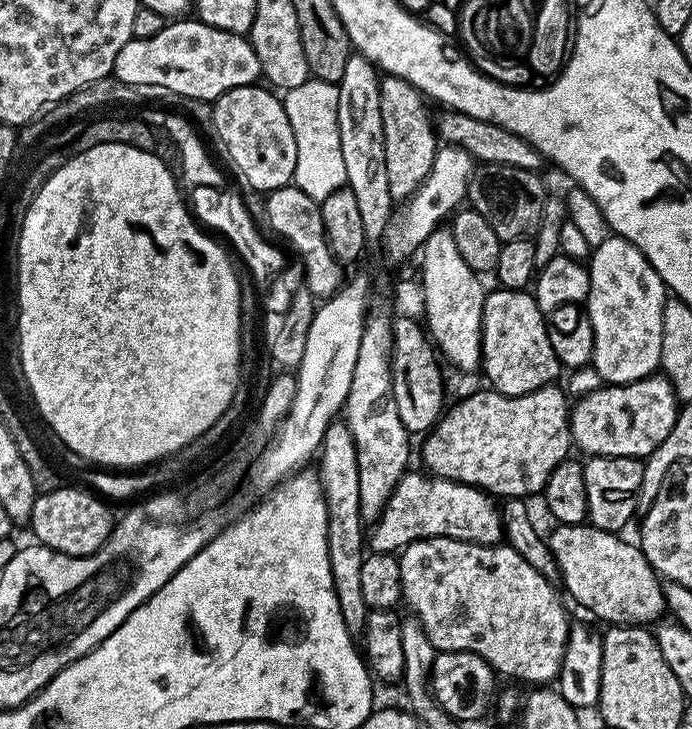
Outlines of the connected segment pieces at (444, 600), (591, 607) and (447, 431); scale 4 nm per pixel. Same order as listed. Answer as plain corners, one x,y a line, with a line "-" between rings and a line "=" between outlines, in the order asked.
439,536
438,538
416,540
414,543
408,544
399,553
398,559
402,570
403,603
405,605
408,603
412,607
411,615
426,630
426,634
430,638
432,645
436,647
437,652
473,652
482,658
486,658
489,666
501,677
513,676
516,680
529,680
529,685
532,686
548,686
559,677
570,627
568,612
564,609
563,602
560,601
561,593
558,591
557,585
553,581
547,580
542,574
538,574
538,570
534,570
534,566
530,566
530,562
526,562
526,558
522,558
522,554
518,554
518,550
511,548
507,542
471,544
454,538
442,538
=
591,522
556,524
553,529
546,539
556,559
559,579
564,579
563,591
568,591
586,611
605,620
608,626
648,626
665,615
661,577
633,541
631,544
623,540
623,535
596,528
=
555,383
547,384
544,388
534,390
530,394
522,394
521,396
504,396
495,390
487,390
488,392
476,392
473,396
468,396
465,400
460,400
456,405
449,407
447,411
441,415
436,422
436,427
431,429
430,434
423,437
424,440
424,464
433,476
441,476
447,480
457,480
463,484
473,484
475,488
481,488
482,491
491,494
493,497
499,498
529,498
535,494
543,493
546,482
550,478
550,474
554,474
554,470
562,461
569,459
570,453
573,451
572,431
568,425
570,415
570,400
566,395
563,387
556,388

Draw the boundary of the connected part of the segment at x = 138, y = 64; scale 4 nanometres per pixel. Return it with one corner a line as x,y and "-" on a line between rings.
180,18
175,22
165,23
163,30
154,34
154,38
133,39
118,50
118,58
114,58
112,76
115,79
134,86
154,86
157,90
164,88
176,96
184,96
185,101
206,100
214,102
222,94
232,88
256,84
261,79
258,54
254,54
251,43
244,36
235,36
232,32
218,30
214,26
206,26
198,18

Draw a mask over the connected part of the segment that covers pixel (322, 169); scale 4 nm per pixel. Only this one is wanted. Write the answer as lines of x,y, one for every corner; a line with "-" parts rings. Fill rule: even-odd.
309,78
302,85
287,89
282,99
291,130
294,132
295,145
298,146
298,162
295,163
293,183
310,195
310,198
318,202
325,200
330,194
347,185
342,146
339,145
336,85

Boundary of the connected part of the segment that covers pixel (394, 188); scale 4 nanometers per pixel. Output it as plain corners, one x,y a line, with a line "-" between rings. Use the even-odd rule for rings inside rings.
385,75
380,82
380,97
382,98
382,134
386,134
386,175
390,182
390,194
393,201
404,202
430,174
430,166
436,157
438,137
433,117
428,117
429,105
419,88
398,76

